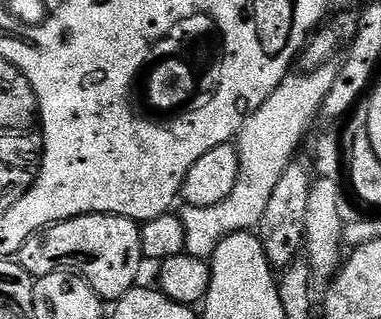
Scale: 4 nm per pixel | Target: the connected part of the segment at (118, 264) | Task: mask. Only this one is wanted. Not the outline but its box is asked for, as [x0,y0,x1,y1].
[18,213,146,303]

